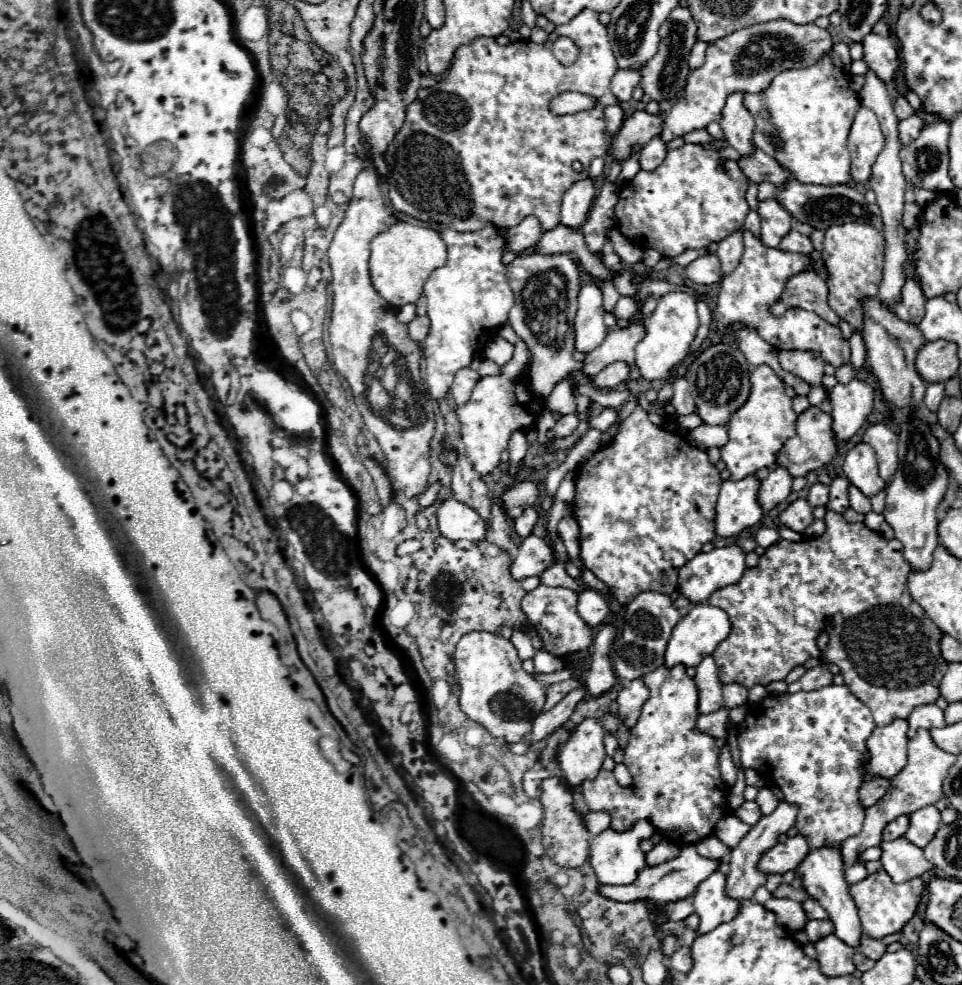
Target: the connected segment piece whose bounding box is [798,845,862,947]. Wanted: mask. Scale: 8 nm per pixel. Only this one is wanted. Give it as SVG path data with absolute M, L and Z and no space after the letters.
M822 845L816 849L810 849L806 859L798 865L798 875L802 879L802 885L810 897L814 897L830 915L834 921L834 935L842 939L844 943L856 947L860 943L862 927L860 927L860 917L858 909L854 905L854 899L850 895L850 885L844 879L844 863L840 855L838 845Z

